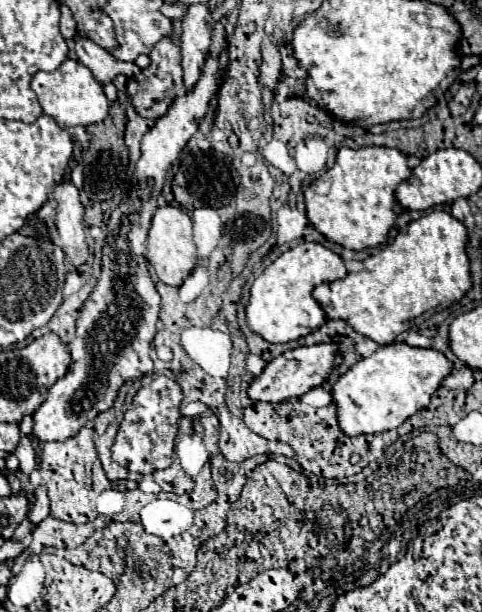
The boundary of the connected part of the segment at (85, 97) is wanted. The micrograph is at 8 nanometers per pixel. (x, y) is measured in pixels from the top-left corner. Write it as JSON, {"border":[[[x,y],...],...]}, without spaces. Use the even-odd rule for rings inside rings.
{"border":[[[68,58],[52,72],[38,72],[32,78],[32,90],[36,92],[44,114],[52,116],[62,128],[70,128],[78,124],[90,126],[90,124],[102,122],[108,114],[108,98],[102,86],[94,80],[92,72],[78,60]]]}

